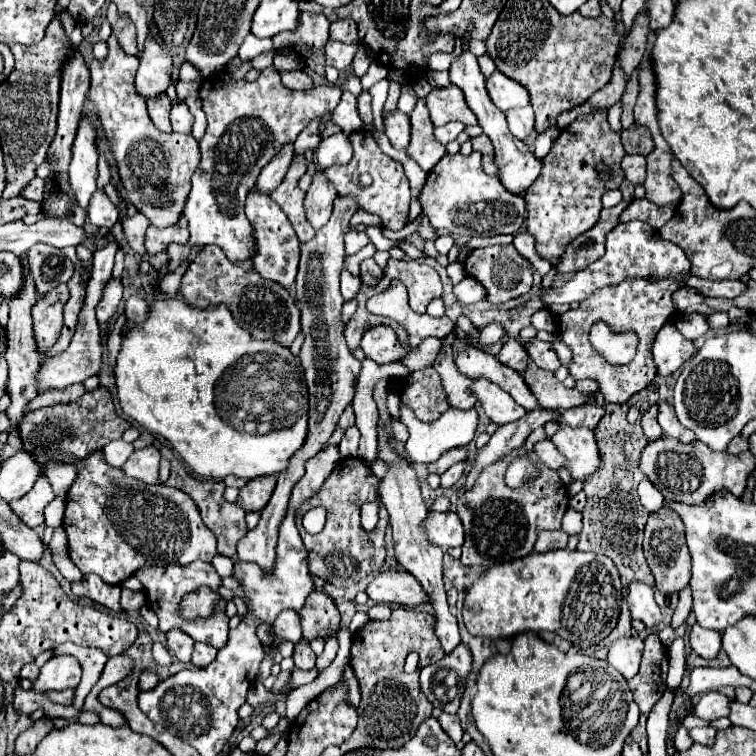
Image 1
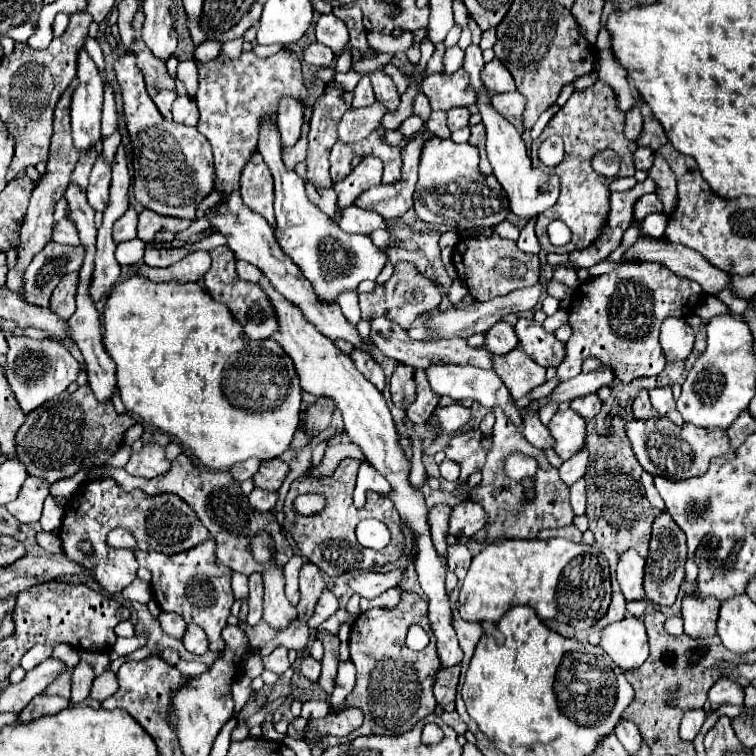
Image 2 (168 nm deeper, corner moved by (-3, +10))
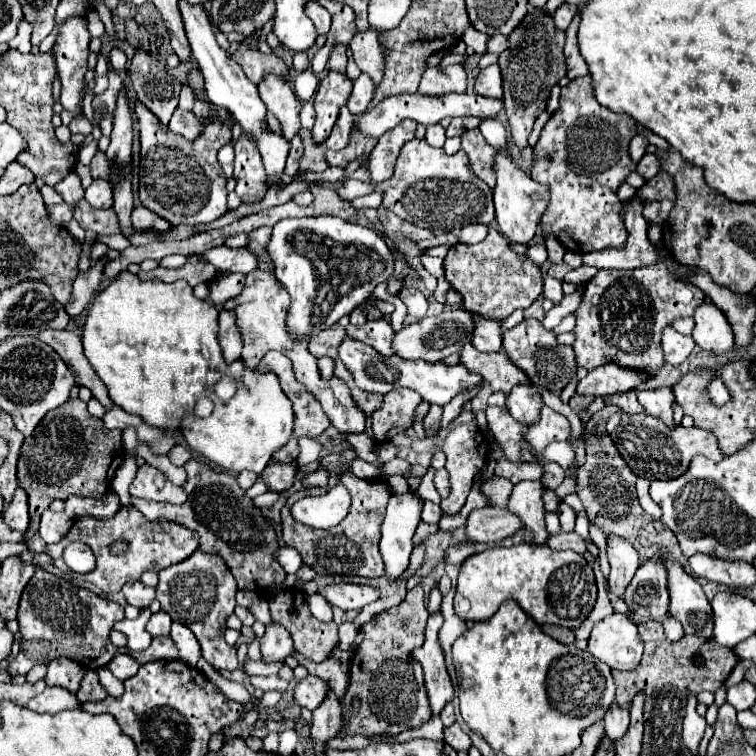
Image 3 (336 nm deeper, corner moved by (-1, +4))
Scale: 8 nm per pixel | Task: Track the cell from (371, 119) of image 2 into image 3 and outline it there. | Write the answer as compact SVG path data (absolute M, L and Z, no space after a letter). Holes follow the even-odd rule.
M467 91L465 95L441 95L441 97L419 95L419 93L401 93L401 95L389 95L389 97L385 97L375 109L369 109L361 117L357 117L355 125L359 127L359 131L363 131L363 133L379 139L385 131L393 129L403 119L413 119L413 121L417 121L421 125L433 125L433 123L439 123L445 117L455 119L455 117L475 115L475 117L487 119L487 117L495 117L501 107L503 107L503 101L481 97L481 95L471 93L471 91Z

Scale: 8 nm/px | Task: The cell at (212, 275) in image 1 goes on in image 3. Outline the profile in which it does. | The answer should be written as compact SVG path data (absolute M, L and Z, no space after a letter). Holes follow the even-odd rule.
M227 309L219 313L219 345L223 351L225 363L233 363L241 357L241 349L243 349L241 333L235 325L235 315Z

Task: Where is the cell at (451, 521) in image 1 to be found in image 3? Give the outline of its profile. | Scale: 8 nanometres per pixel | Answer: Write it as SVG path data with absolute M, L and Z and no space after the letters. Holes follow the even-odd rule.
M483 507L475 509L469 515L465 527L471 541L493 543L511 537L513 533L521 531L525 525L517 515L509 513L505 507Z

